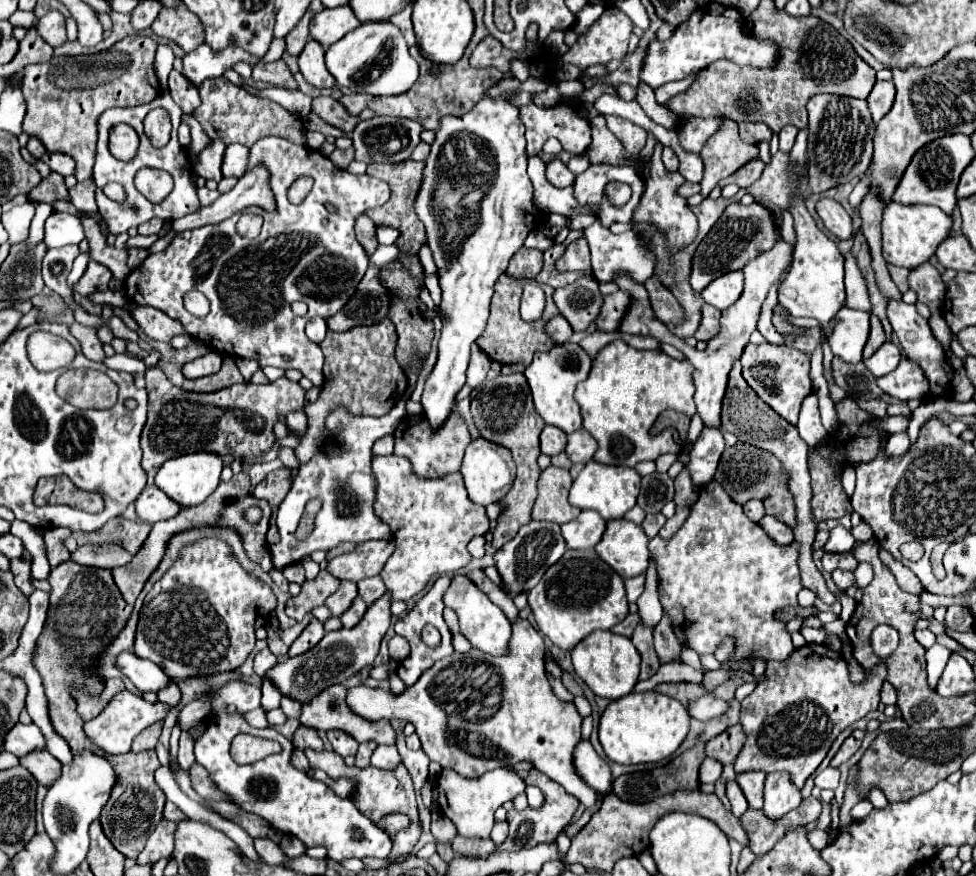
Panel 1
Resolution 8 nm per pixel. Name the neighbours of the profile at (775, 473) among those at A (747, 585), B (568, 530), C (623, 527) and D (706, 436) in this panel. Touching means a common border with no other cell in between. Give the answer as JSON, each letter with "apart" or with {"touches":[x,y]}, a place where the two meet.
{"A":{"touches":[727,493]},"B":"apart","C":"apart","D":{"touches":[718,463]}}

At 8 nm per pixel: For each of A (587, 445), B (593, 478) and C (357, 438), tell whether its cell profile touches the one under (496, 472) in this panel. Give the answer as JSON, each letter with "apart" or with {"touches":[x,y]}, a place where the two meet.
{"A":"apart","B":"apart","C":"apart"}

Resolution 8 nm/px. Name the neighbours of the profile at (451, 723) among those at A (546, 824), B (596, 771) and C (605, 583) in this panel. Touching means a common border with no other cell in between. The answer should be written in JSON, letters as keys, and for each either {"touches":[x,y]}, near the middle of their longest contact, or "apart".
{"A":{"touches":[558,783]},"B":{"touches":[578,772]},"C":{"touches":[541,633]}}

